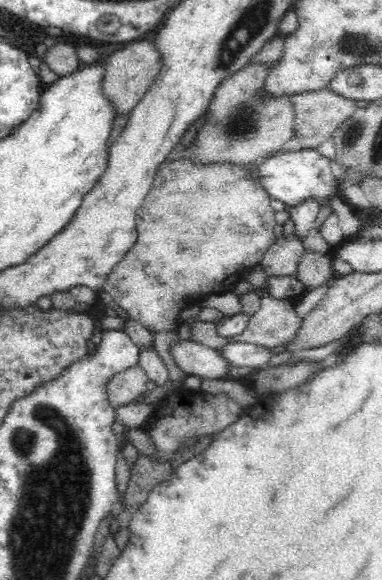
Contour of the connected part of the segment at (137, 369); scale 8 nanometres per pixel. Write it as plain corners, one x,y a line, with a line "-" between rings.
139,365
118,372
106,385
106,396
113,408
135,402
145,392
150,378

